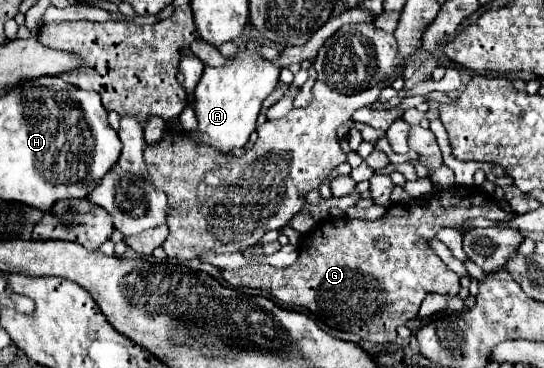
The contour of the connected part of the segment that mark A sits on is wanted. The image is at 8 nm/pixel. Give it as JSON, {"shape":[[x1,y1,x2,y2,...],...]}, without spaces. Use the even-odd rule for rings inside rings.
{"shape":[[249,41,241,45,239,53,223,67,205,67,205,73,195,89,195,115,197,129,187,137,205,147,213,147,219,153,231,153,235,147,243,147,249,135,255,131,255,121,263,99,279,83,279,67,271,65,257,53,257,43]]}

